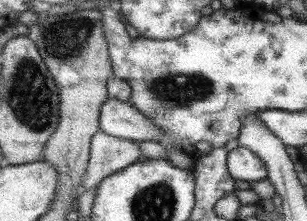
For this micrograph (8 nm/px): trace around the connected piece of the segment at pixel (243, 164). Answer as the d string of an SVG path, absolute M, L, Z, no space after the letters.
M238 146L228 151L226 166L228 174L234 180L244 180L244 182L250 183L266 178L267 169L263 161L251 149L243 146Z

